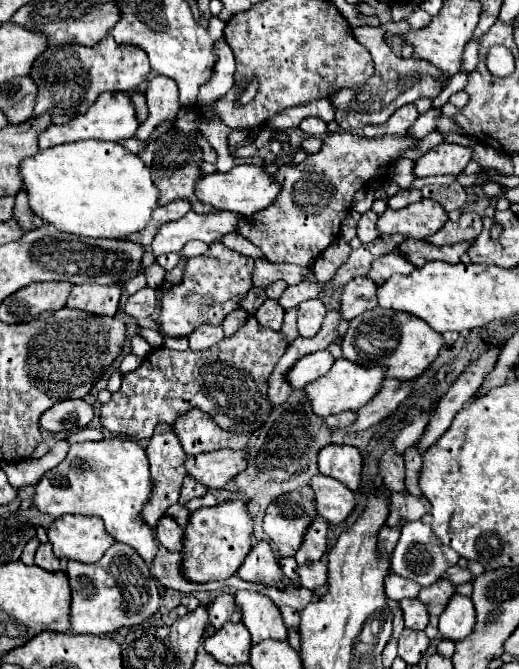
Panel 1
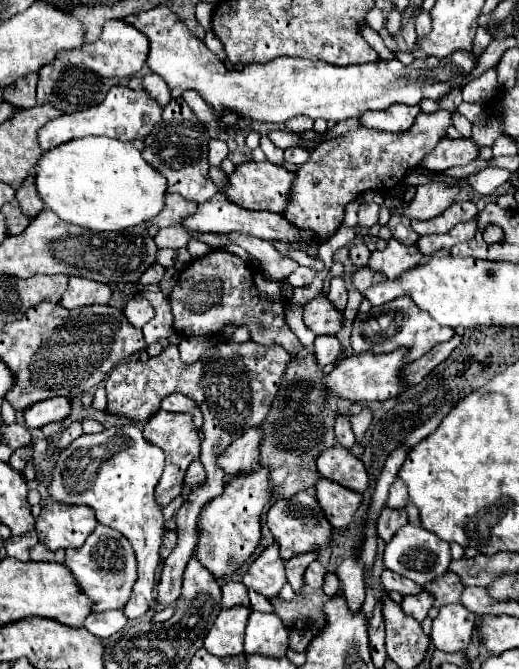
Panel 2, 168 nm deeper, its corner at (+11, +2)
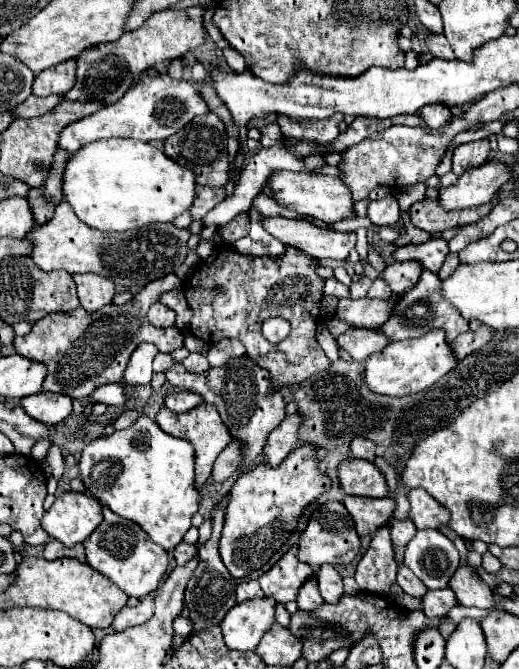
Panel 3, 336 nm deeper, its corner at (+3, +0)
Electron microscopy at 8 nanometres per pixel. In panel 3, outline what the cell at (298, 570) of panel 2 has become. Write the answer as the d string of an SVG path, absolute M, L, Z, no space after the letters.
M311 576L299 590L299 596L297 596L297 604L299 604L299 610L313 610L313 608L319 608L323 604L323 598L317 590L317 576Z

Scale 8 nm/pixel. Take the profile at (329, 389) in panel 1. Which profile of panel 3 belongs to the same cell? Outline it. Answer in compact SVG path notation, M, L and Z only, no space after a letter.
M427 332L421 338L387 344L381 352L375 352L373 356L369 356L365 360L363 380L371 392L399 398L399 396L417 394L421 390L429 388L441 376L445 376L451 368L455 368L455 364L457 362L449 350L445 334L443 332Z

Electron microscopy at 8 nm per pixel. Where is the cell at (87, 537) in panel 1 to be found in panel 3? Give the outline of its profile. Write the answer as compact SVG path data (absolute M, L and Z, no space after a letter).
M65 492L55 498L53 506L45 512L41 526L51 538L65 546L85 542L103 520L101 504L81 492Z

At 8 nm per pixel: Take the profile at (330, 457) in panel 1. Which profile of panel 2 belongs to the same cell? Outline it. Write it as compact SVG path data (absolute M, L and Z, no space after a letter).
M327 448L317 458L317 470L323 478L333 480L349 490L365 492L369 486L369 474L363 462L345 448Z

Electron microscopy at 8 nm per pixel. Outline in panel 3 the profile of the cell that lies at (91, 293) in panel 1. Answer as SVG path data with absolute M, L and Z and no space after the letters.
M75 274L73 278L77 284L79 302L87 312L95 312L113 302L115 284L111 280L93 274Z

